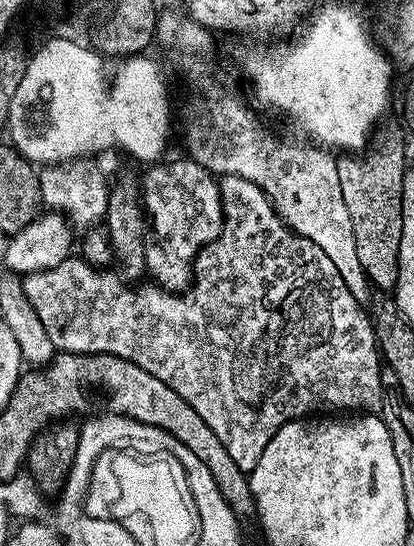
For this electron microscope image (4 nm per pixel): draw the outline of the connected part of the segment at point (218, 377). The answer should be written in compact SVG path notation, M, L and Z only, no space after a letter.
M227 174L221 175L218 183L224 211L224 229L220 231L218 239L207 244L196 256L192 266L192 283L183 294L166 292L152 282L147 282L148 284L142 285L141 288L123 288L120 285L121 277L115 271L112 273L112 270L94 268L83 258L69 258L50 270L27 273L22 283L24 294L34 314L38 314L53 349L72 352L76 356L117 356L154 374L154 378L166 382L166 386L170 386L174 394L182 394L182 398L186 398L186 402L190 402L190 406L198 410L202 422L206 422L206 426L210 426L214 434L218 434L218 442L222 442L226 454L230 454L235 465L245 474L250 474L254 466L258 466L258 458L262 458L262 450L266 450L270 438L274 438L276 431L286 422L299 420L309 414L323 413L320 412L323 408L344 408L340 410L348 414L379 413L385 393L380 377L382 357L376 346L376 335L369 313L356 301L354 294L346 290L346 282L342 282L342 274L338 274L334 262L330 262L330 258L326 258L326 254L322 254L322 250L318 250L318 246L314 246L310 238L300 236L291 228L287 228L280 221L280 215L272 209L272 203L266 198L266 194L258 190L258 186L246 182L244 178Z

